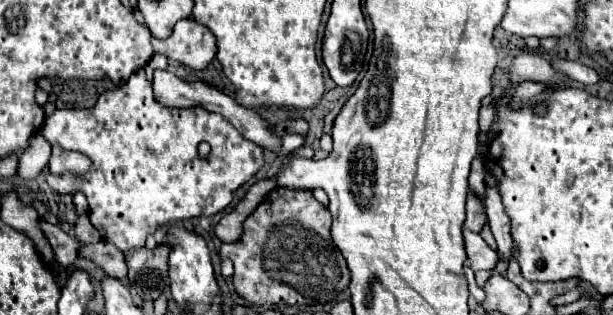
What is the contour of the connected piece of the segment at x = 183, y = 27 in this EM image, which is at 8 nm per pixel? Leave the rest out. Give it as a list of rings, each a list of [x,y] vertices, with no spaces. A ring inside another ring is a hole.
[[[191,18],[179,20],[167,40],[153,37],[151,44],[157,54],[165,54],[167,58],[177,60],[193,70],[207,68],[217,52],[213,32]]]

